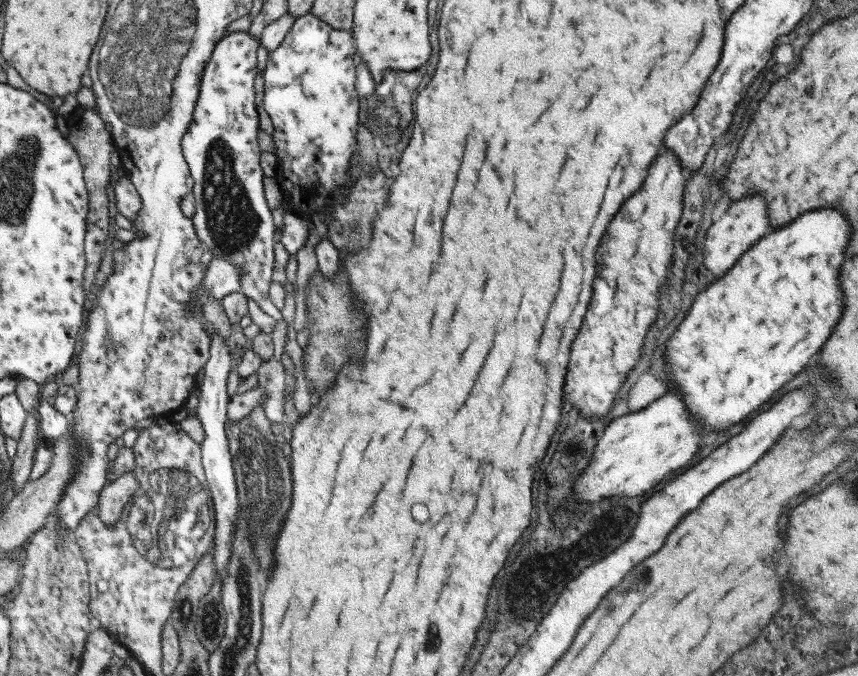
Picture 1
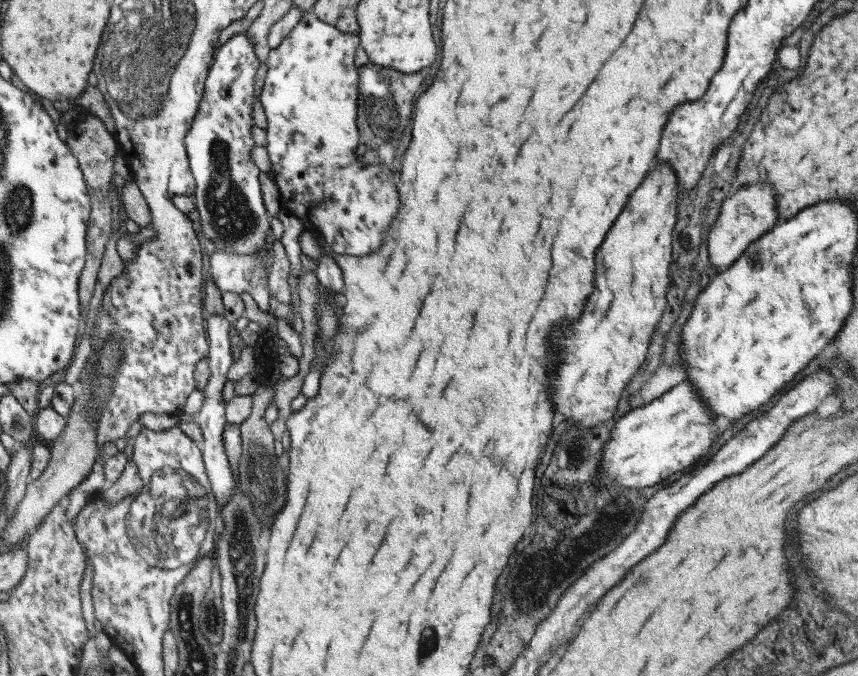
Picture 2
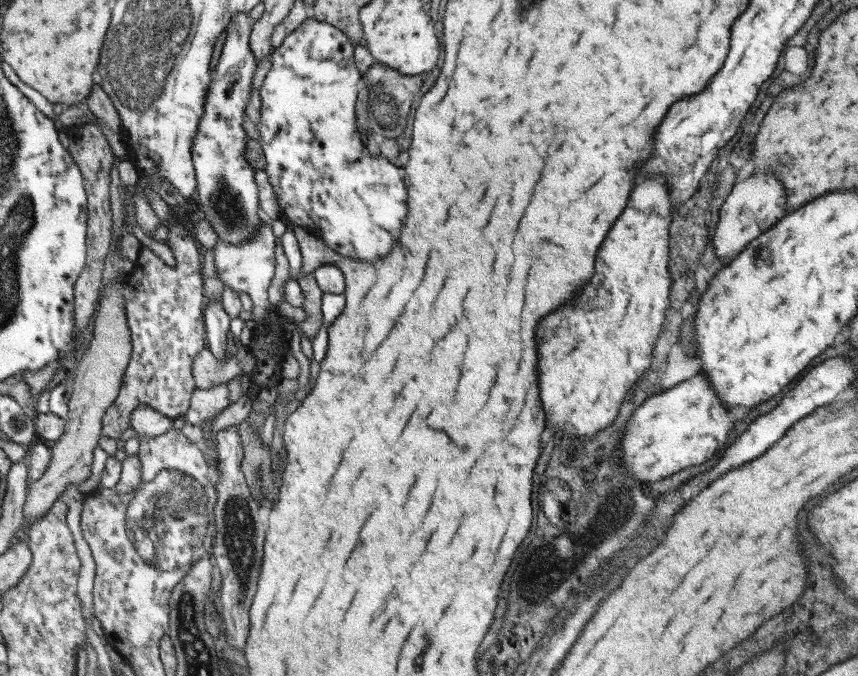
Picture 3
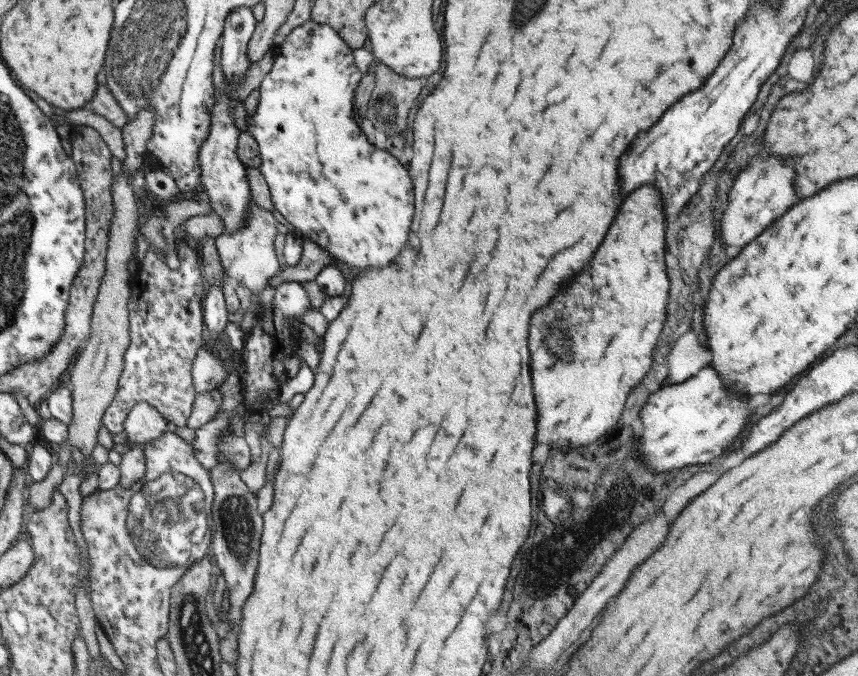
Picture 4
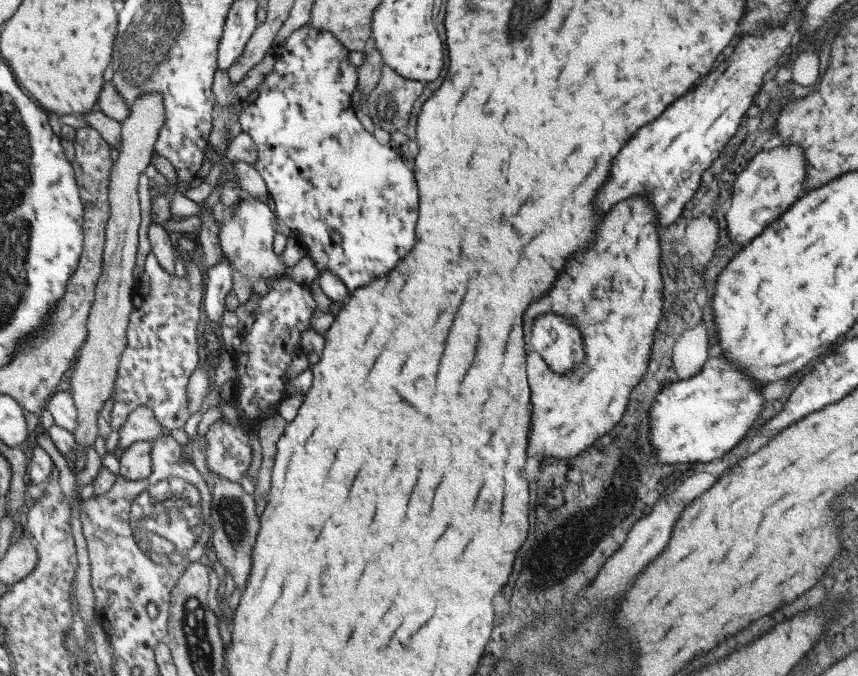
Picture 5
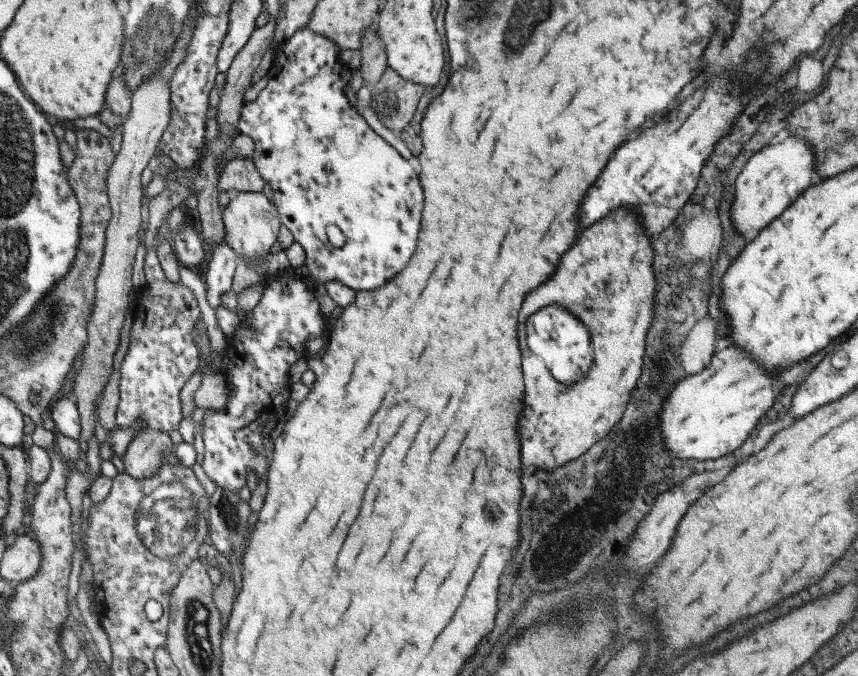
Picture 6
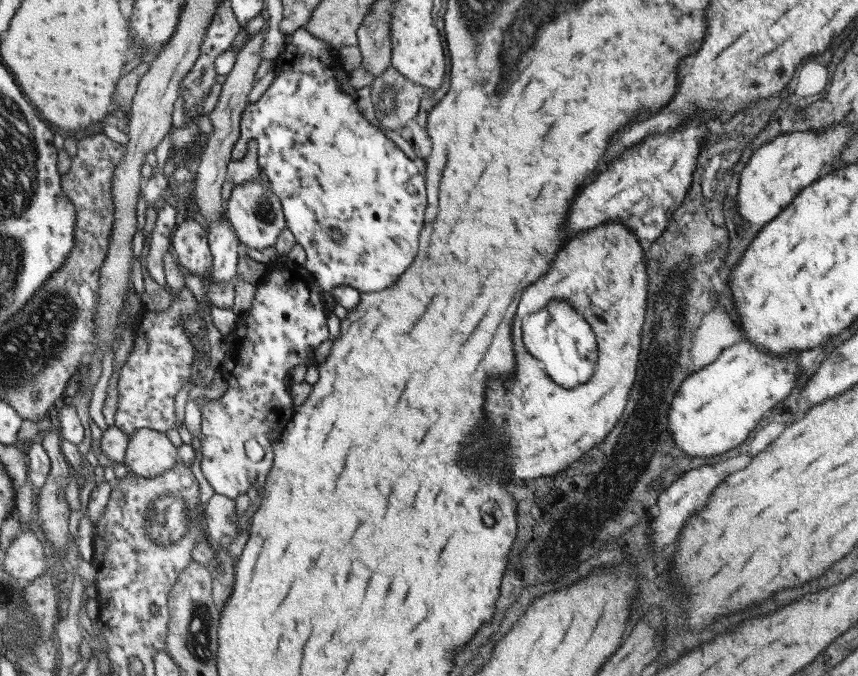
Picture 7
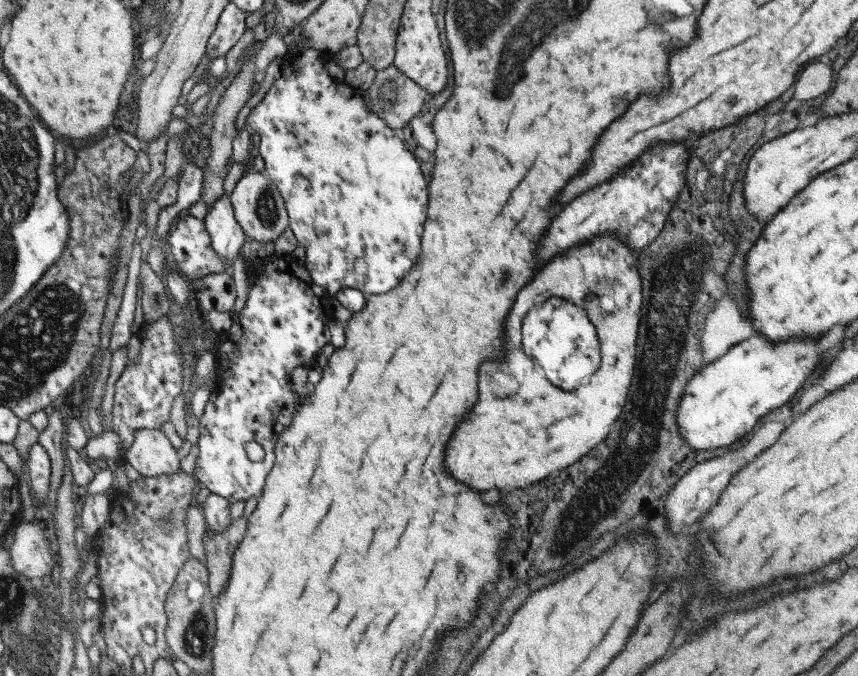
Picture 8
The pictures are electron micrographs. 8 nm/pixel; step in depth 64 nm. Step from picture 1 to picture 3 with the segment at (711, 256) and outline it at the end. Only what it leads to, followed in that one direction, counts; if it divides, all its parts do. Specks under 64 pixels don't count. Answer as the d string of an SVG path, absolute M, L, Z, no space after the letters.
M774 172L754 174L738 182L722 202L716 231L712 234L714 252L719 259L738 255L748 243L772 228L786 213L786 188Z

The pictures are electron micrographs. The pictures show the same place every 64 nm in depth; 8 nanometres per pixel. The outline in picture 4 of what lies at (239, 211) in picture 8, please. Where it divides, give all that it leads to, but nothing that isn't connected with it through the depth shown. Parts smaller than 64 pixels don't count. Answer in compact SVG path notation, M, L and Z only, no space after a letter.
M254 203L250 205L246 221L236 229L236 233L223 233L215 238L223 273L229 276L232 284L242 283L243 288L252 292L252 297L258 296L258 292L266 288L269 279L280 272L278 255L274 250L277 223L272 212Z

